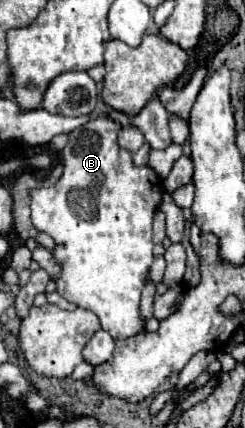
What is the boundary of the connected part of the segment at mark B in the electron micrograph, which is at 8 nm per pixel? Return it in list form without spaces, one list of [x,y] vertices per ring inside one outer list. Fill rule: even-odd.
[[[102,116],[102,118],[90,118],[84,126],[76,128],[76,132],[72,132],[68,138],[68,144],[64,146],[62,150],[62,162],[64,162],[64,174],[60,176],[60,180],[52,186],[52,188],[40,188],[40,190],[34,190],[32,192],[32,224],[40,230],[40,232],[46,232],[54,238],[56,242],[56,248],[54,248],[54,258],[58,260],[58,266],[60,266],[60,276],[58,276],[58,282],[56,282],[56,292],[60,296],[64,296],[68,302],[74,302],[78,304],[80,308],[86,308],[86,310],[92,310],[100,322],[102,322],[102,328],[106,332],[112,334],[112,338],[128,338],[128,336],[134,336],[138,332],[144,332],[146,330],[146,320],[140,316],[140,294],[142,294],[142,288],[146,284],[146,278],[148,278],[148,268],[154,260],[154,254],[152,254],[152,218],[154,218],[154,212],[158,210],[160,206],[160,200],[162,200],[162,194],[164,194],[164,188],[162,188],[162,180],[160,176],[148,168],[148,166],[136,166],[132,164],[132,152],[124,150],[118,146],[118,132],[122,130],[122,124],[116,122],[114,118],[110,116]]]

